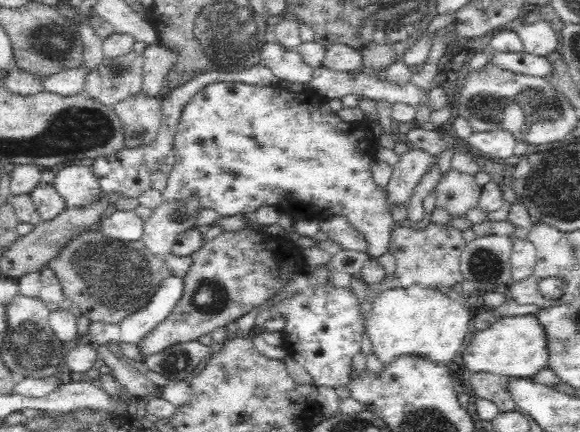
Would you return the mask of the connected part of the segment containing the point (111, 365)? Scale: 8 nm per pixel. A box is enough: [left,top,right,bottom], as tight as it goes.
[93,345,162,399]

